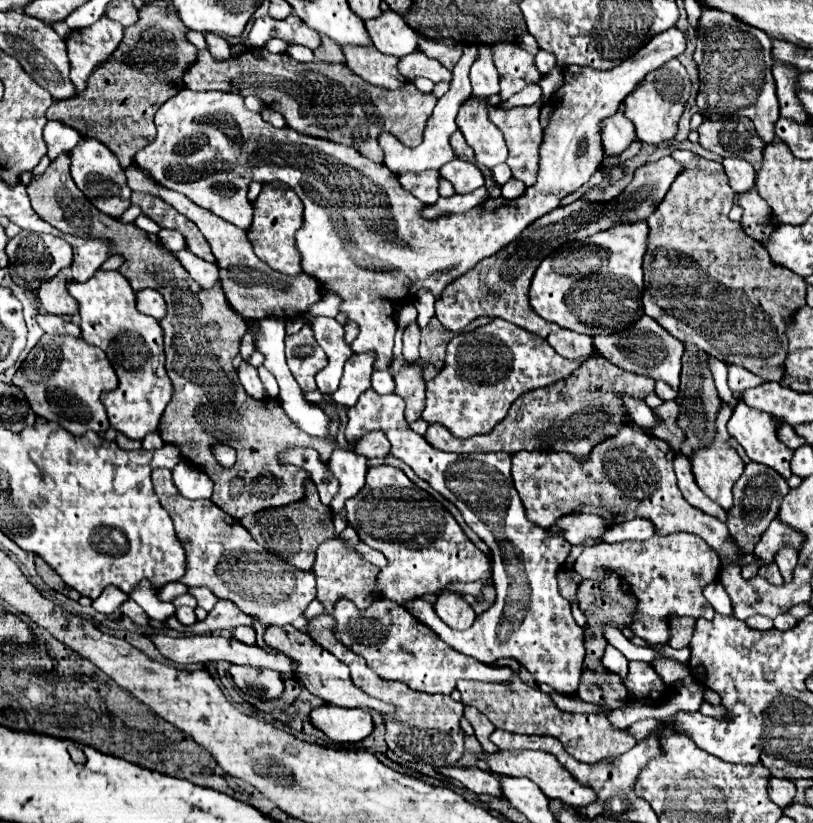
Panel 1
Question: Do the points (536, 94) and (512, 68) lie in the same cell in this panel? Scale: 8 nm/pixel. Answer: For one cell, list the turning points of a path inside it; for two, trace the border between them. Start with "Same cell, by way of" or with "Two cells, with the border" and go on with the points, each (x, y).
Two cells, with the border (501, 103), (504, 103), (506, 100), (508, 100), (508, 98), (514, 96), (514, 94), (521, 92), (528, 84), (538, 83)

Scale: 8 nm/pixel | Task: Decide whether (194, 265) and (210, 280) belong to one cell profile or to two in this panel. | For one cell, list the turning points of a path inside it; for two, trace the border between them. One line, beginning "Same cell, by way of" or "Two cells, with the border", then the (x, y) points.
Same cell, by way of (207, 278)

